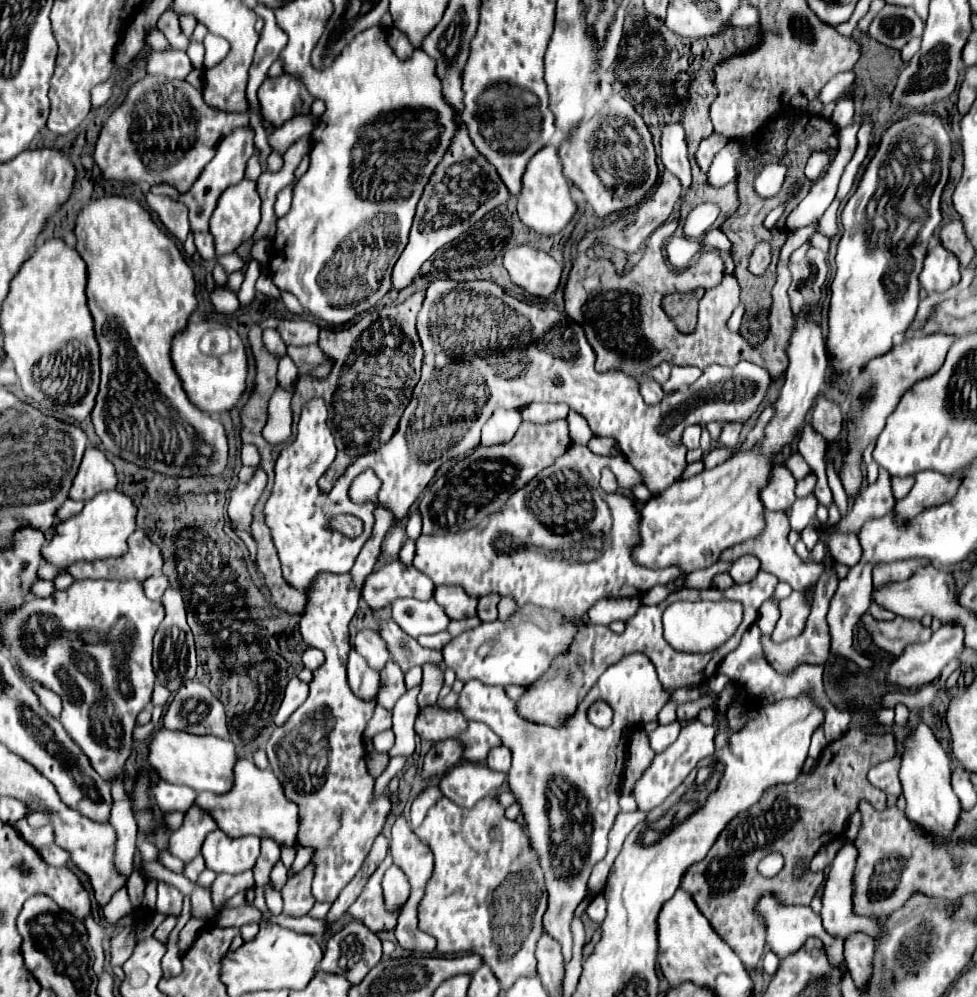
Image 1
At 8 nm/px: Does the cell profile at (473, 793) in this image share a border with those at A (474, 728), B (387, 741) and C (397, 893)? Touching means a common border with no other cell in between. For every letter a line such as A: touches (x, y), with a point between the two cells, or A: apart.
A: touches (472, 761)
B: apart
C: apart

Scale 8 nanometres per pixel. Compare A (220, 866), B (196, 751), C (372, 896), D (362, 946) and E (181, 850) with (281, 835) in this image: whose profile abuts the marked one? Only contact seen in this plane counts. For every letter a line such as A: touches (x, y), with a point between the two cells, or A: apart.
A: touches (237, 837)
B: touches (231, 783)
C: apart
D: apart
E: touches (208, 813)

